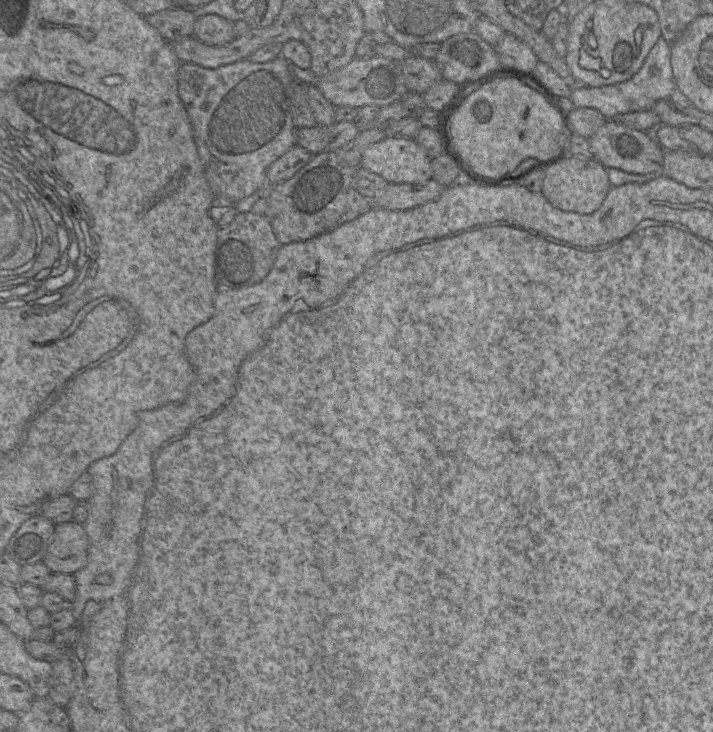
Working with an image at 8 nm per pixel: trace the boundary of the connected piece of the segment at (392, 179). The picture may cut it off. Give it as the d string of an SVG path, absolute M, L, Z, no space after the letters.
M387 136L368 146L362 153L360 167L382 176L388 183L424 183L432 178L431 159L415 139Z

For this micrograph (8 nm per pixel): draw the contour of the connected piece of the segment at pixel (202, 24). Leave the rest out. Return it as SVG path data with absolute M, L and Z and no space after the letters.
M207 14L196 19L193 35L208 45L224 46L235 38L233 23L219 15Z

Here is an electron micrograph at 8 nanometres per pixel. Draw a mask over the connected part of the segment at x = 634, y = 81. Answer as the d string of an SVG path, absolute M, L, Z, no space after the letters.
M660 37L633 77L621 83L601 87L576 85L572 87L569 98L575 107L597 109L607 120L612 120L619 114L651 110L659 100L669 99L676 88L671 66L671 44Z

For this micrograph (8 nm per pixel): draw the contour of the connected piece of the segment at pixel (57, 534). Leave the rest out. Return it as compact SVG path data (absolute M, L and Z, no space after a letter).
M74 520L56 524L42 562L51 573L73 575L86 565L88 549L89 538L84 525Z

